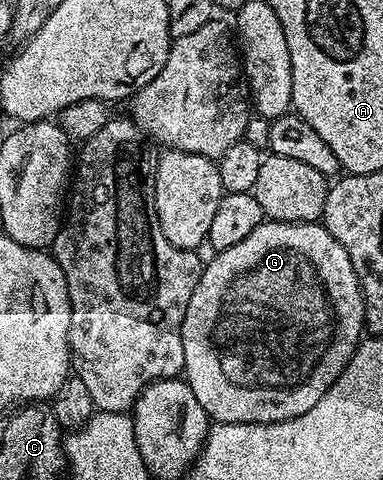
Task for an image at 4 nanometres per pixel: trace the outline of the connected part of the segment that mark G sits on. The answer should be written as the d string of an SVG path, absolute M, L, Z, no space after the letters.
M262 221L247 239L235 243L235 247L227 247L216 254L213 262L206 264L201 271L201 278L191 295L191 303L187 303L187 315L181 328L183 343L183 359L185 372L183 380L195 391L195 399L199 399L199 407L208 415L213 423L279 423L287 419L295 419L303 415L303 411L311 411L323 395L327 395L327 387L339 379L343 367L351 359L351 355L363 340L365 329L365 296L361 293L361 284L355 275L355 267L343 251L343 243L335 239L325 230L325 226L316 221Z

